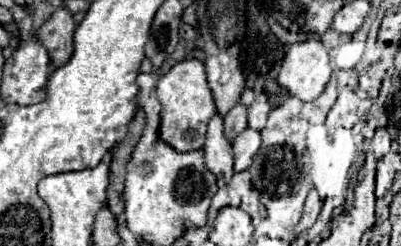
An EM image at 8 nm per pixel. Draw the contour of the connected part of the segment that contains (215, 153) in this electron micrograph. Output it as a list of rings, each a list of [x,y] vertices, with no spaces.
[[[221,115],[211,117],[203,151],[205,151],[207,169],[211,169],[211,173],[215,173],[217,185],[223,187],[225,185],[223,179],[233,177],[233,159],[235,159],[235,155],[233,155],[233,143],[225,137]]]

